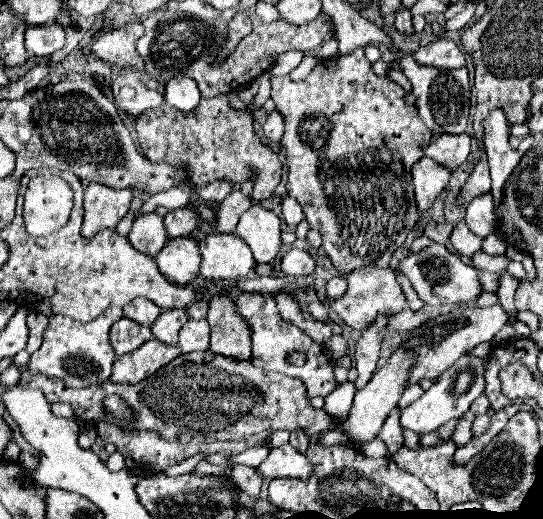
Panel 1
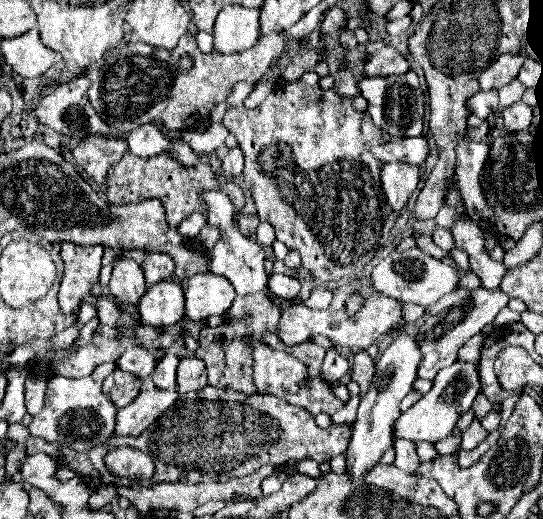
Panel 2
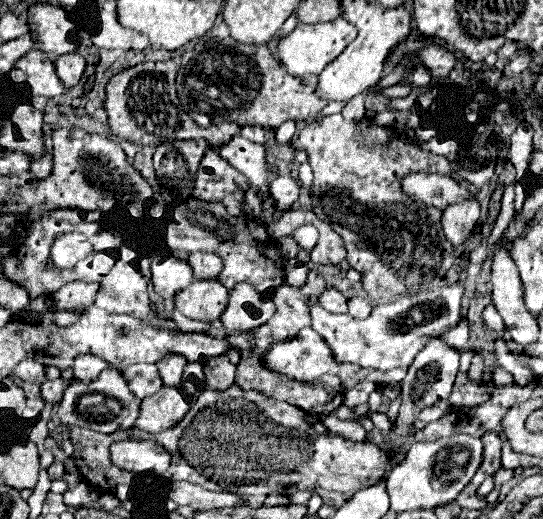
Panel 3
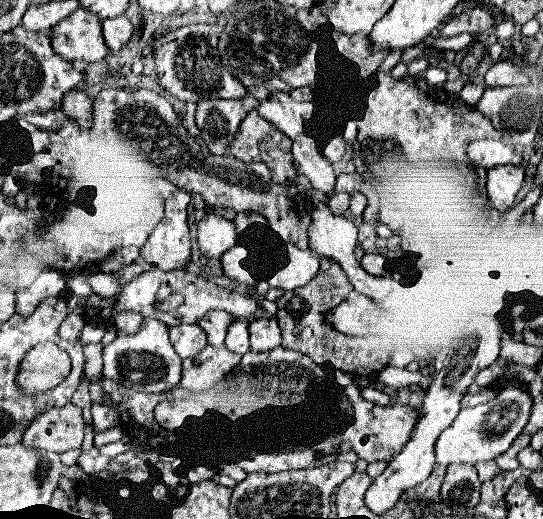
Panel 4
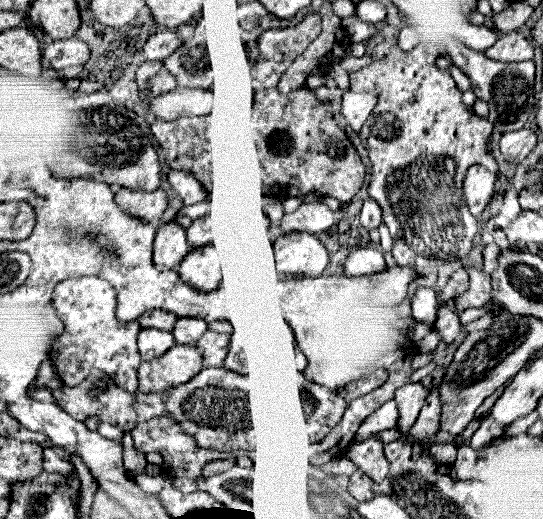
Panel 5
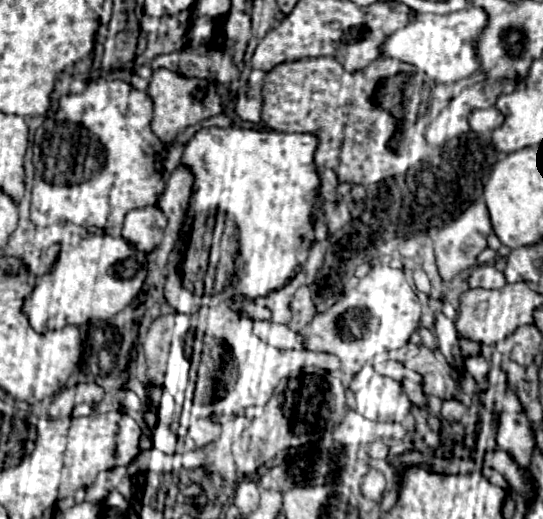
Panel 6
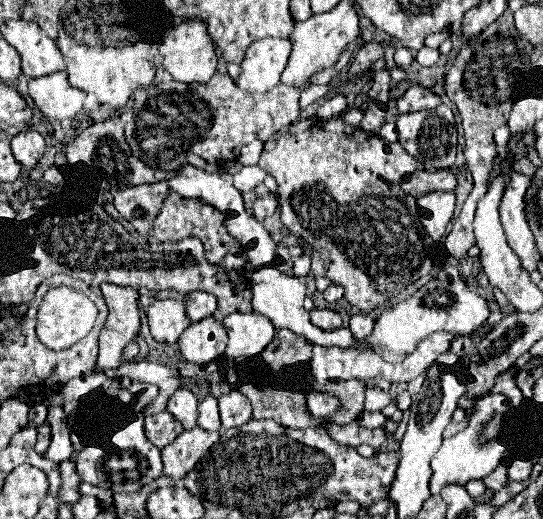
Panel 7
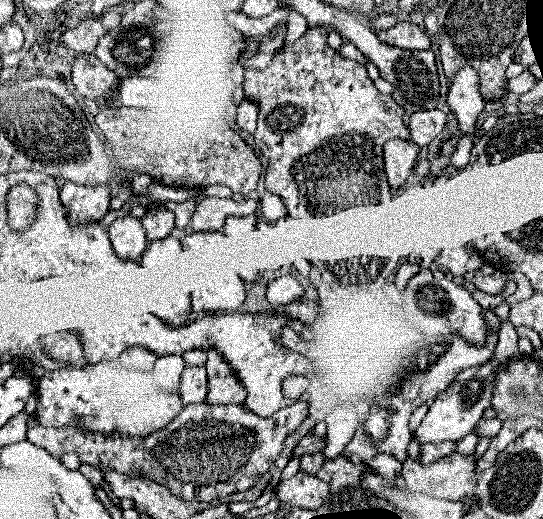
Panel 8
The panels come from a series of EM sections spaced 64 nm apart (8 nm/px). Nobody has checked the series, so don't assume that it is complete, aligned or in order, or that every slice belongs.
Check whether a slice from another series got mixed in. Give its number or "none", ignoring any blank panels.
6

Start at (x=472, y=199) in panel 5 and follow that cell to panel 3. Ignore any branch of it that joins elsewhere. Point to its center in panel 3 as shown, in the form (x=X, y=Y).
(x=459, y=220)

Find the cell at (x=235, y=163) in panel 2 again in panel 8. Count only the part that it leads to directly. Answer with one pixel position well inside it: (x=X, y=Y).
(x=247, y=113)

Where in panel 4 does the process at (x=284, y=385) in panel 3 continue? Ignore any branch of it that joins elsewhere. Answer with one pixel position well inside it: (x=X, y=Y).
(x=302, y=313)

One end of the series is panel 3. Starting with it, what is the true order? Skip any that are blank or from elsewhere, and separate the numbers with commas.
3, 4, 7, 2, 1, 8, 5

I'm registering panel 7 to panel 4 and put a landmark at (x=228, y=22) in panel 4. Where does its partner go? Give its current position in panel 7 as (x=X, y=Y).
(x=132, y=112)

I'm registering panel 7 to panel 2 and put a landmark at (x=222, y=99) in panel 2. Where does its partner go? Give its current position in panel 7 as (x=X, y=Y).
(x=257, y=136)

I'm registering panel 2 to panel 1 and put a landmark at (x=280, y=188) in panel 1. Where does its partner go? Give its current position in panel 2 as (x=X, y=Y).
(x=252, y=217)

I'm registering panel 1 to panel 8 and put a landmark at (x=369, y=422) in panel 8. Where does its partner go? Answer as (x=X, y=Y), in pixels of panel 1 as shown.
(x=364, y=405)

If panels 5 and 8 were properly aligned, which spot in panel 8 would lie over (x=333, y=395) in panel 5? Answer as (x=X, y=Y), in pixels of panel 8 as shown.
(x=265, y=432)

